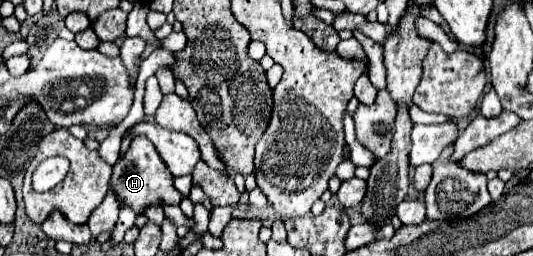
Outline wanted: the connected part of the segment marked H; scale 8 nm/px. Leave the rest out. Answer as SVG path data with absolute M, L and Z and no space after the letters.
M136 136L128 150L118 158L118 162L112 166L112 178L110 178L110 192L118 198L120 204L134 210L136 216L142 216L148 206L178 206L182 200L182 194L174 188L174 176L170 174L168 166L164 166L164 160L160 158L158 150L148 142L146 136Z

